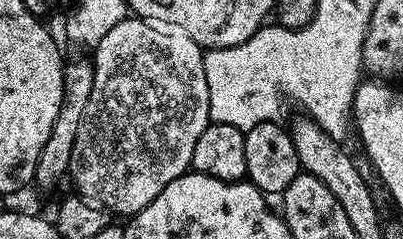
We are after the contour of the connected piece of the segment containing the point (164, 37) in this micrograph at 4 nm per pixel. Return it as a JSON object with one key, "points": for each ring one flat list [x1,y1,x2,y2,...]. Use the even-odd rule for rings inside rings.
{"points":[[127,16,116,28,108,31,108,36,104,36,98,41,97,46,92,50,92,61,94,63,94,75,92,76,92,100,88,100,88,108,84,108,84,120,80,120,80,132,76,132,76,144,72,144,72,160,68,171,69,181,74,181,74,186,79,195,87,202,92,202,104,210,110,211,111,215,126,214,133,216,141,212,172,180,176,180,180,175,187,173,191,169,190,161,192,152,196,149,196,140,200,140,200,132,209,126,210,121,210,101,208,100,208,76,204,76,204,60,202,59,203,47,196,44,183,30,167,28,161,24,147,22,145,18,137,16]]}

